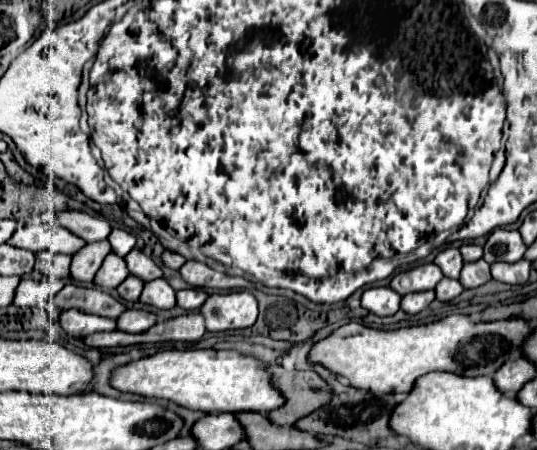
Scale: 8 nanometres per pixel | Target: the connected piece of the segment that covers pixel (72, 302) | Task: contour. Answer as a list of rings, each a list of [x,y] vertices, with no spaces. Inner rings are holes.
[[[65,284],[51,298],[51,302],[59,310],[77,308],[81,312],[95,314],[95,316],[105,316],[105,318],[117,318],[125,310],[125,306],[119,300],[101,292],[99,288],[83,288],[83,286],[77,286],[77,284]]]

